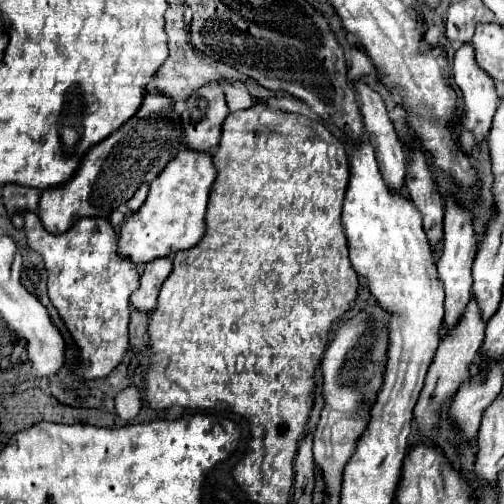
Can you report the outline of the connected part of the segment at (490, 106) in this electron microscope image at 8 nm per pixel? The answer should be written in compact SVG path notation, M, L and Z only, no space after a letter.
M463 43L453 59L453 79L459 85L461 93L463 93L463 101L465 101L465 117L461 119L461 125L469 131L475 133L475 141L483 141L489 135L491 129L491 121L495 115L495 109L499 105L499 97L495 91L495 79L489 79L489 75L481 73L481 69L477 67L477 61L473 59L473 45L471 43Z

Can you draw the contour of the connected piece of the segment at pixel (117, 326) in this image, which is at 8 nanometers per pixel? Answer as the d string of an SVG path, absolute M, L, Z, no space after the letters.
M25 211L23 219L29 247L45 261L49 299L81 349L81 359L91 363L81 365L77 373L83 379L107 377L129 349L129 295L139 287L137 265L129 263L123 255L117 255L117 233L103 217L79 219L61 235L45 231L39 215L33 211Z

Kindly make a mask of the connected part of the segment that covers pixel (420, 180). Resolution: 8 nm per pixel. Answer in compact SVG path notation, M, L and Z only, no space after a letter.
M411 155L409 159L409 171L405 177L405 189L417 207L417 211L423 215L423 231L431 243L433 255L437 253L437 245L443 239L443 217L445 217L445 205L443 197L437 191L431 171L425 163L423 155Z

